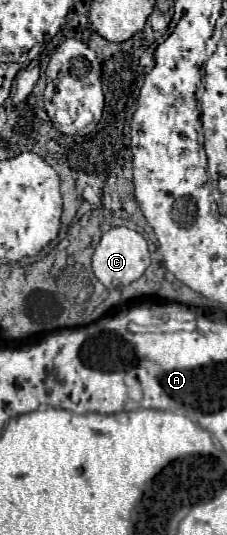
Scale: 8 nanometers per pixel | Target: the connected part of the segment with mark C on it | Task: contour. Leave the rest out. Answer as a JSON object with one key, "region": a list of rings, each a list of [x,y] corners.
{"region":[[[114,227],[106,231],[92,255],[94,275],[108,289],[116,289],[116,287],[136,281],[148,269],[148,265],[150,265],[150,251],[148,251],[146,239],[138,231],[128,229],[128,227]]]}

